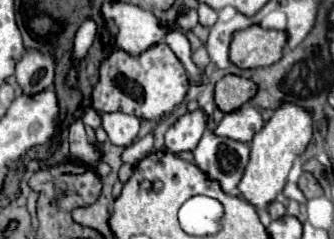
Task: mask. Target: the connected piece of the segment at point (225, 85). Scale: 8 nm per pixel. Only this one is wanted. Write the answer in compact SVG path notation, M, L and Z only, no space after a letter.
M225 75L215 83L215 105L223 113L231 113L243 107L247 101L251 101L255 93L257 93L257 87L251 79Z

